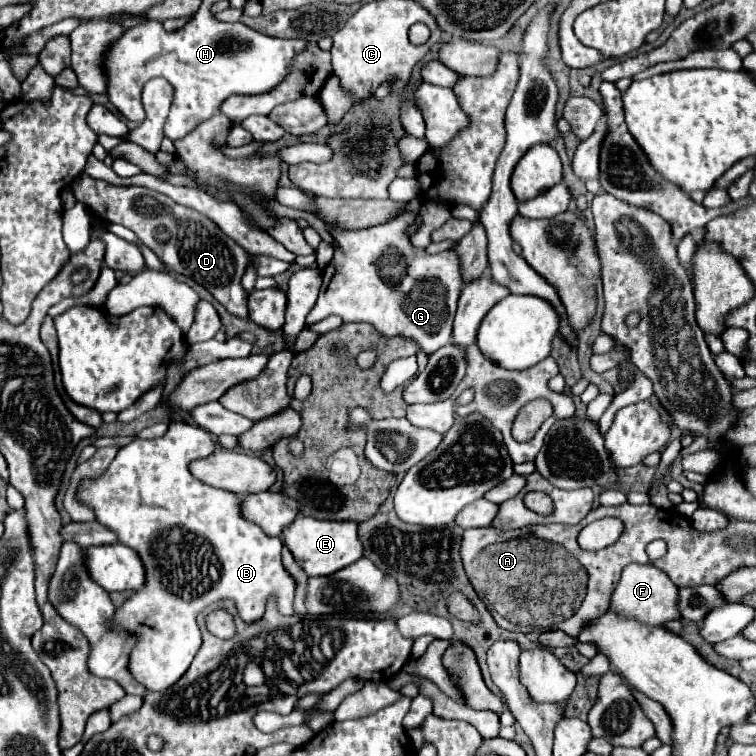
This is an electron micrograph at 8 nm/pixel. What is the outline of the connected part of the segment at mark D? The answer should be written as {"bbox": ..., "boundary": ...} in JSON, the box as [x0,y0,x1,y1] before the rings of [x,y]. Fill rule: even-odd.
{"bbox":[71,174,249,318],"boundary":[[[79,174],[73,180],[71,190],[75,198],[83,202],[97,220],[115,222],[133,230],[135,236],[147,248],[151,248],[159,258],[163,258],[167,246],[173,246],[177,250],[175,270],[179,274],[187,274],[197,284],[207,288],[215,296],[215,300],[219,300],[233,316],[249,318],[247,292],[241,286],[241,276],[245,274],[249,254],[227,234],[223,234],[213,220],[187,206],[175,204],[169,196],[159,194],[155,190],[143,186],[115,186],[105,180],[89,178],[87,174]],[[139,196],[141,196],[141,204],[135,204]]]}

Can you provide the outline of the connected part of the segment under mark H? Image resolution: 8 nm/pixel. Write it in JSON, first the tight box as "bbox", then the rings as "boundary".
{"bbox":[103,2,303,140],"boundary":[[[203,2],[191,22],[175,32],[167,32],[157,20],[143,20],[123,30],[121,38],[115,40],[103,56],[107,96],[125,118],[143,122],[141,90],[151,78],[165,78],[175,90],[171,112],[165,120],[165,136],[179,140],[199,122],[211,118],[229,94],[263,94],[273,90],[287,76],[293,56],[303,48],[303,40],[271,38],[241,22],[219,22]]]}

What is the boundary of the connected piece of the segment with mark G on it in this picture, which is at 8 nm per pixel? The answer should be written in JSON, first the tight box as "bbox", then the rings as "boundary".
{"bbox":[307,212,461,354],"boundary":[[[407,212],[387,224],[369,226],[361,230],[345,230],[335,222],[325,222],[325,230],[337,242],[337,250],[329,266],[323,270],[323,286],[315,308],[307,316],[307,324],[317,324],[331,314],[343,318],[343,322],[369,322],[383,336],[405,336],[413,338],[427,354],[433,354],[451,340],[453,318],[457,310],[457,300],[461,294],[461,264],[455,250],[445,250],[439,254],[429,254],[425,248],[415,248],[407,236],[407,228],[413,226],[417,214]]]}

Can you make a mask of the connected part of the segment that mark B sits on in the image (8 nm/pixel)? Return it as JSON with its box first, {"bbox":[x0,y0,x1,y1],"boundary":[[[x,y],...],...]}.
{"bbox":[79,422,295,690],"boundary":[[[171,422],[163,436],[152,440],[137,439],[133,444],[122,447],[101,478],[85,480],[79,488],[79,496],[93,506],[97,520],[117,532],[119,542],[137,550],[145,562],[147,584],[117,610],[115,622],[123,630],[139,636],[139,642],[131,652],[129,670],[147,690],[167,690],[187,672],[203,642],[195,620],[203,610],[203,602],[233,598],[237,602],[239,616],[245,622],[255,622],[265,614],[267,596],[277,594],[279,612],[285,616],[295,614],[295,582],[281,562],[281,538],[265,534],[255,522],[243,518],[243,496],[211,488],[189,472],[189,464],[193,460],[213,454],[215,448],[215,438],[203,428],[186,422]]]}

